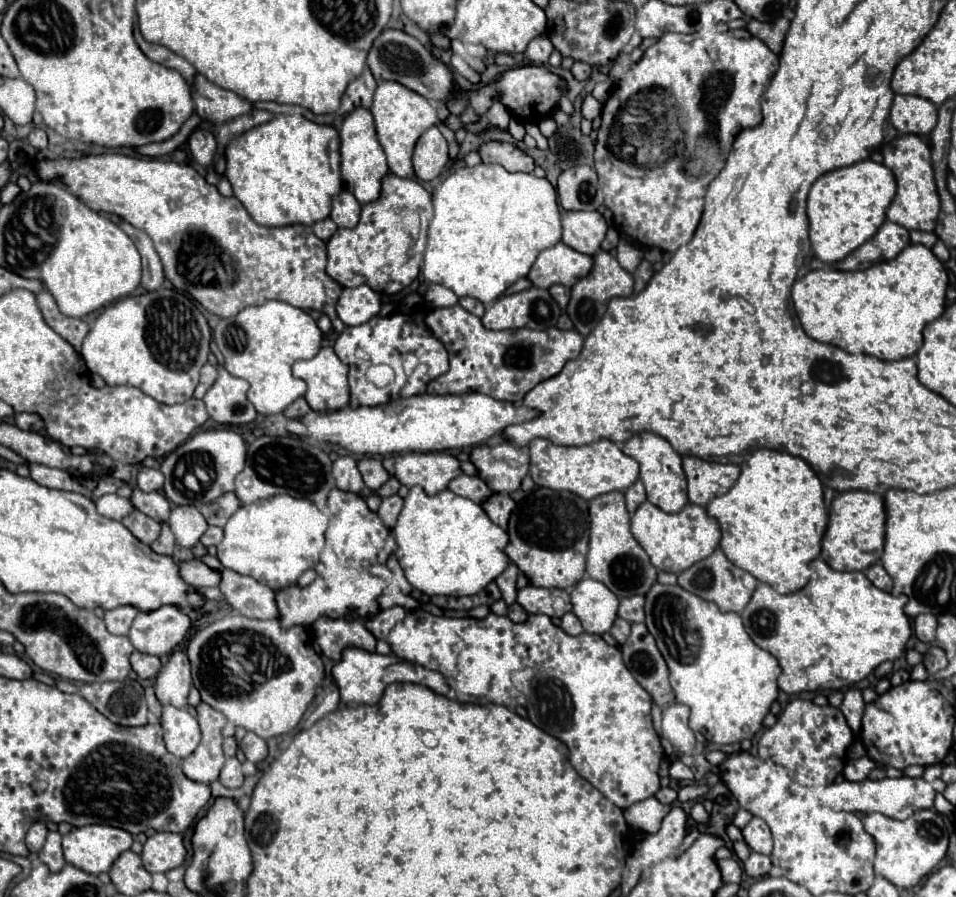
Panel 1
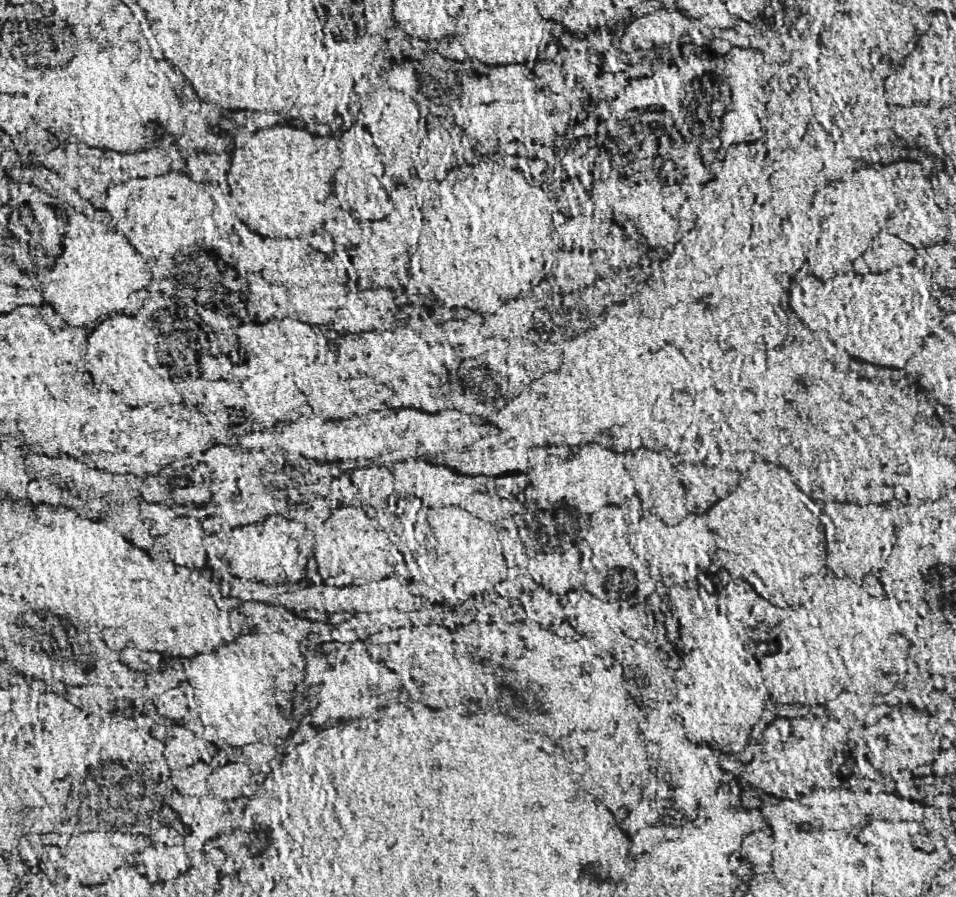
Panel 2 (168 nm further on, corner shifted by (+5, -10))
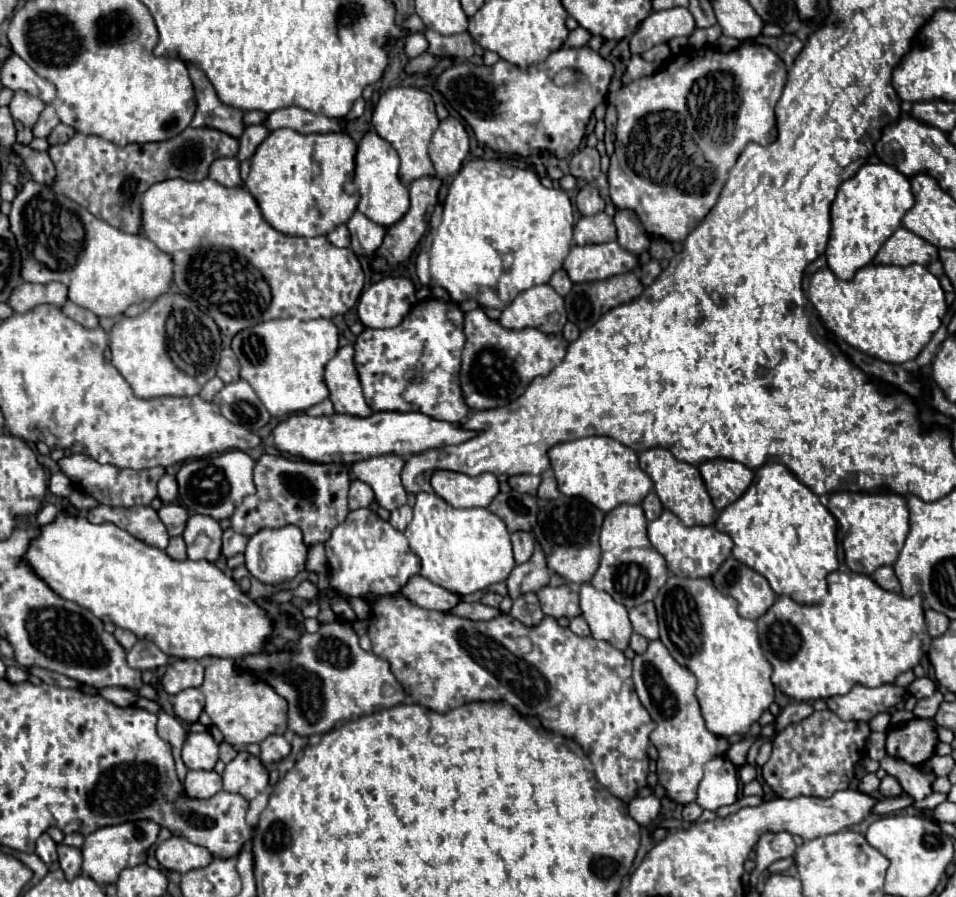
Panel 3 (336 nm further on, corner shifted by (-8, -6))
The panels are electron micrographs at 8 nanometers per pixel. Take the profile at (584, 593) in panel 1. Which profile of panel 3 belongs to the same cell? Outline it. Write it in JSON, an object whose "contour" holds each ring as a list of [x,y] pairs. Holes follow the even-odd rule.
{"contour":[[[592,584],[580,586],[580,608],[586,618],[592,638],[606,640],[618,650],[626,650],[632,634],[628,610],[622,608],[612,596],[596,590]]]}

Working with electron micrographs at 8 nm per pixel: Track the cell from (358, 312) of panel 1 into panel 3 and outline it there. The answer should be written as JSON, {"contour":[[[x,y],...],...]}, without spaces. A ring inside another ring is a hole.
{"contour":[[[386,276],[362,292],[358,300],[358,318],[366,328],[394,328],[414,304],[412,282],[402,276]]]}

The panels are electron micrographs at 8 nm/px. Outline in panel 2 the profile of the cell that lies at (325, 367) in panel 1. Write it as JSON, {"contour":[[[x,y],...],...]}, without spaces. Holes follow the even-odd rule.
{"contour":[[[321,352],[313,364],[299,370],[295,376],[315,416],[343,420],[355,412],[337,372],[337,352]]]}

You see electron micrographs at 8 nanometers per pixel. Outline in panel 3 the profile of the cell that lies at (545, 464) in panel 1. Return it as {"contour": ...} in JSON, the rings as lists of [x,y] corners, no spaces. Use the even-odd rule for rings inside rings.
{"contour":[[[588,436],[556,444],[548,450],[548,458],[558,490],[566,496],[584,498],[602,512],[610,512],[618,504],[640,504],[654,486],[650,476],[638,466],[636,452],[608,436]]]}

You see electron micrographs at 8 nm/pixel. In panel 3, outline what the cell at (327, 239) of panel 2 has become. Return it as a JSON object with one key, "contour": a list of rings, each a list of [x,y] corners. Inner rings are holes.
{"contour":[[[342,224],[342,226],[338,226],[338,228],[334,228],[328,236],[326,236],[334,246],[338,246],[338,248],[348,248],[350,246],[350,232],[348,232],[348,228]]]}

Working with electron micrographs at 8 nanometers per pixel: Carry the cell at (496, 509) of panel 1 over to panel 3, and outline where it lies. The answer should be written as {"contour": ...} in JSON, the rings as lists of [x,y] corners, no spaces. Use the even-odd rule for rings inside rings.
{"contour":[[[512,532],[512,546],[514,546],[514,560],[516,564],[522,564],[526,562],[532,552],[534,552],[534,538],[530,532]]]}

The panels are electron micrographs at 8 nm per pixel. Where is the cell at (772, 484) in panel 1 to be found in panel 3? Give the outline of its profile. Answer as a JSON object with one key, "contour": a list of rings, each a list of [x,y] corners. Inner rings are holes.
{"contour":[[[770,462],[758,468],[750,488],[734,504],[728,504],[720,512],[714,526],[734,540],[732,556],[762,574],[778,596],[788,596],[798,604],[818,604],[826,596],[826,574],[838,570],[836,520],[820,502],[820,498],[810,488],[806,488],[784,464]]]}

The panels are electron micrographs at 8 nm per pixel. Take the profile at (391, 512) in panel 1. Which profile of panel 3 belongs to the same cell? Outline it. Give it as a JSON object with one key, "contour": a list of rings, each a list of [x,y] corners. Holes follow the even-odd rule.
{"contour":[[[402,506],[402,508],[396,508],[390,516],[390,524],[398,530],[404,530],[408,526],[408,522],[412,520],[412,508],[410,506]]]}

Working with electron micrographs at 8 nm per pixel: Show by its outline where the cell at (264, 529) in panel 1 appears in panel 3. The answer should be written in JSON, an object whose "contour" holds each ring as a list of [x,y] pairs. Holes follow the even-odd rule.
{"contour":[[[294,524],[282,528],[262,528],[248,538],[244,556],[246,556],[246,568],[256,580],[264,584],[280,584],[280,582],[290,582],[298,572],[306,568],[308,546],[304,544],[302,530]]]}

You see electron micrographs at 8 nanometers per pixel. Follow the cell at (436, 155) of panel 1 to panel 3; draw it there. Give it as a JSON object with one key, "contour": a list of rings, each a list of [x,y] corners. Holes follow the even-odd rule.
{"contour":[[[456,118],[442,120],[432,136],[428,152],[440,180],[454,176],[468,156],[468,134],[462,122]]]}

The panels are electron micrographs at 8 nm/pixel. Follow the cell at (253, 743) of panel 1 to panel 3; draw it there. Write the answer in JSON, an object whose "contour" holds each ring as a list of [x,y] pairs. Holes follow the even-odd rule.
{"contour":[[[274,734],[274,736],[268,736],[264,742],[260,742],[260,750],[262,750],[260,760],[264,764],[274,764],[274,762],[282,760],[284,756],[288,756],[290,744],[288,744],[288,740],[284,736]]]}

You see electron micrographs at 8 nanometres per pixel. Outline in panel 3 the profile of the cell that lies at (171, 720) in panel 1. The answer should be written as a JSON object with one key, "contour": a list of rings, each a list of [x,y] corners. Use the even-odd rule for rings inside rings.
{"contour":[[[190,732],[182,748],[182,760],[190,770],[212,770],[218,760],[218,744],[208,732]]]}

